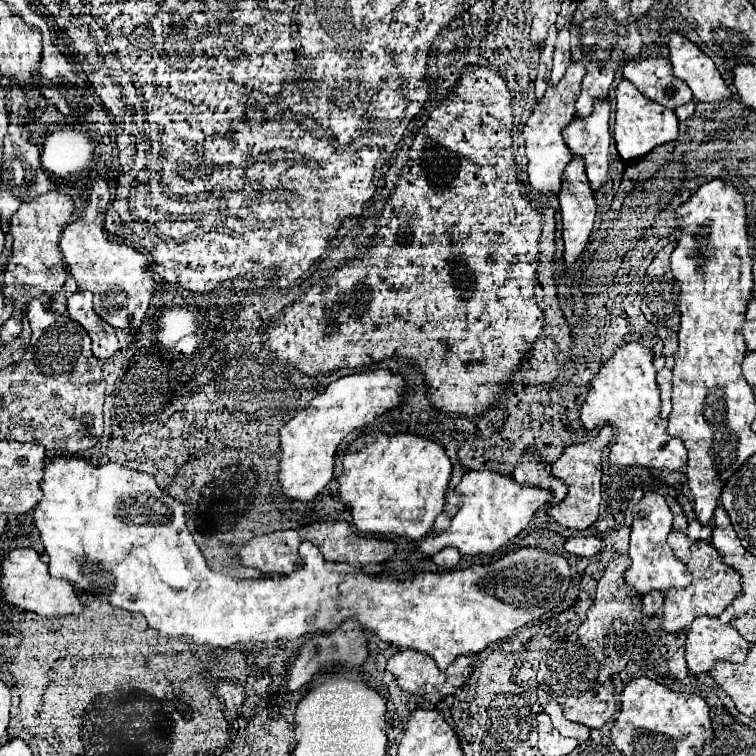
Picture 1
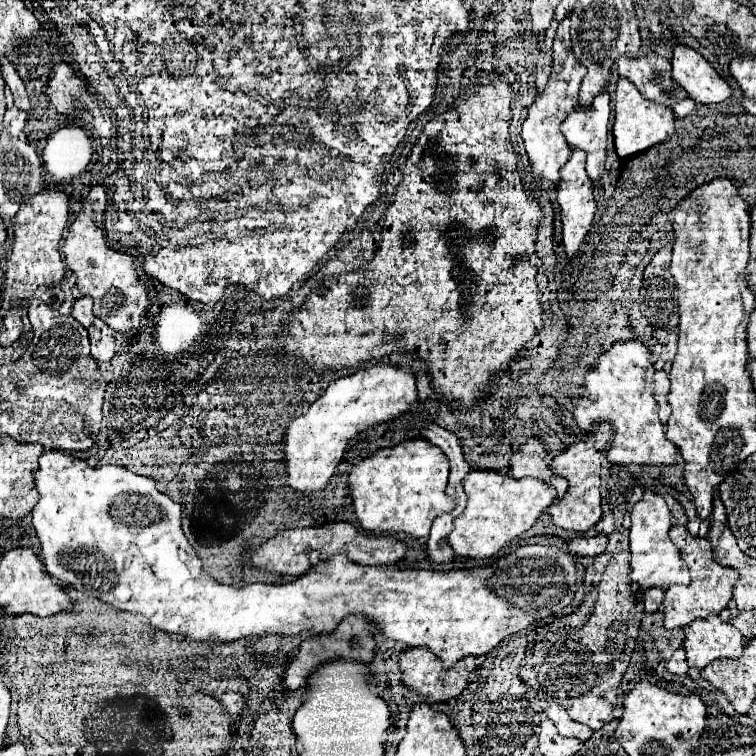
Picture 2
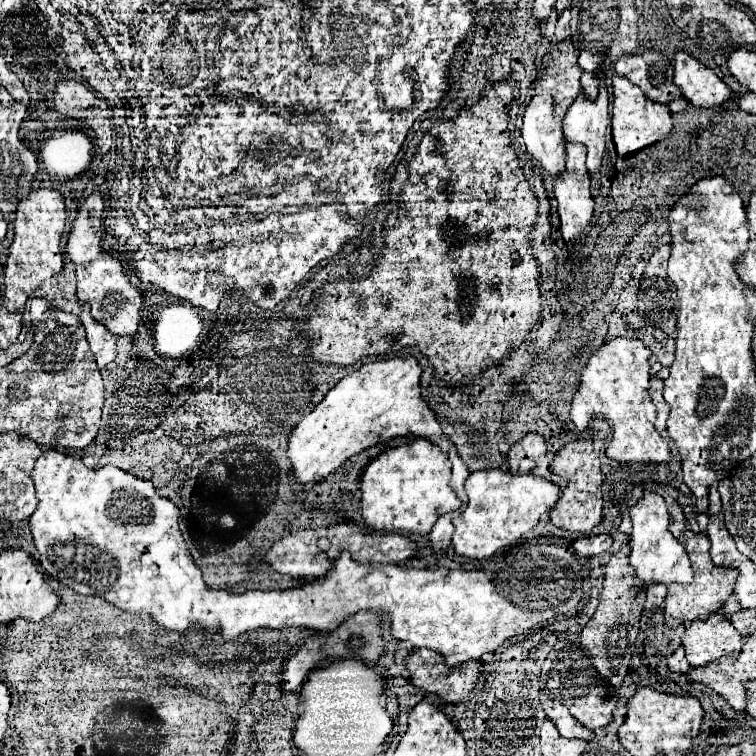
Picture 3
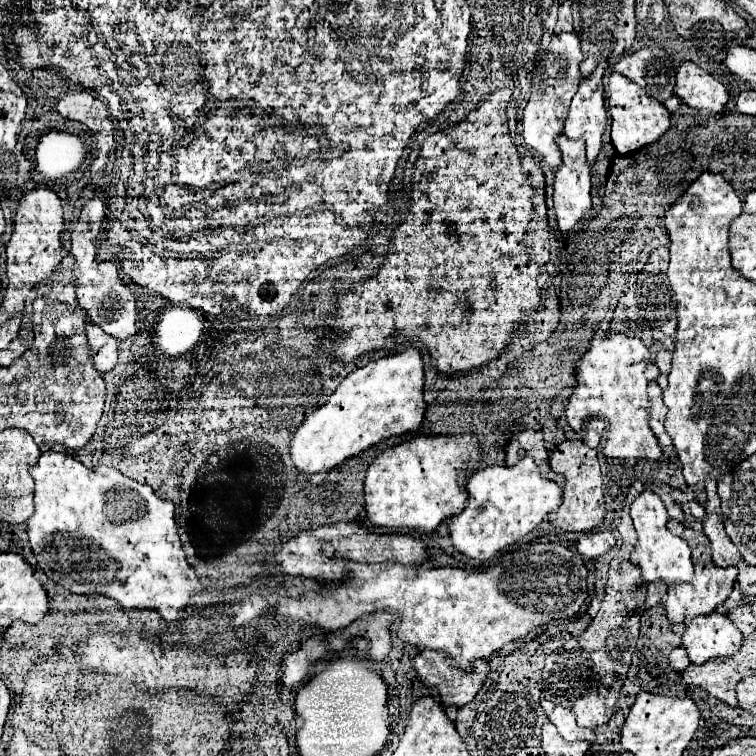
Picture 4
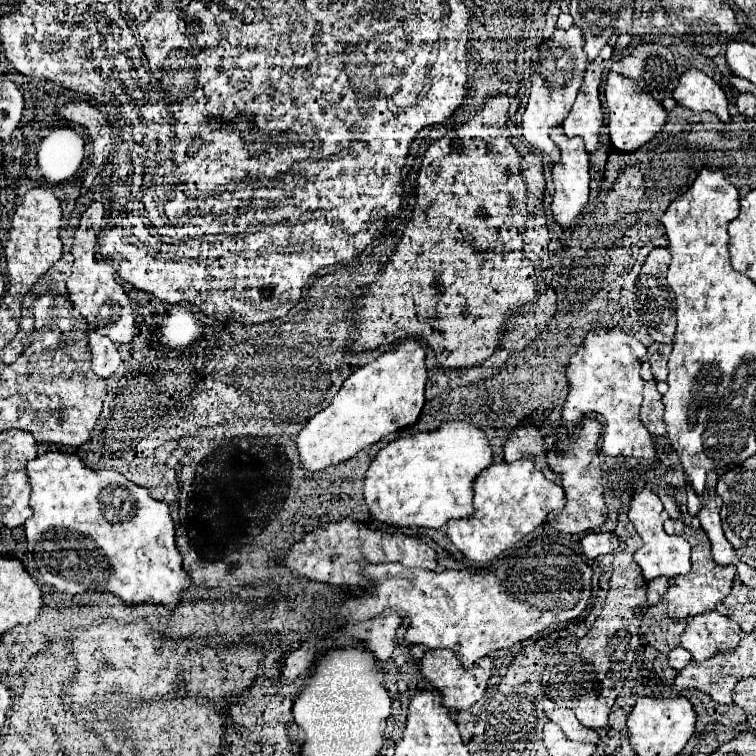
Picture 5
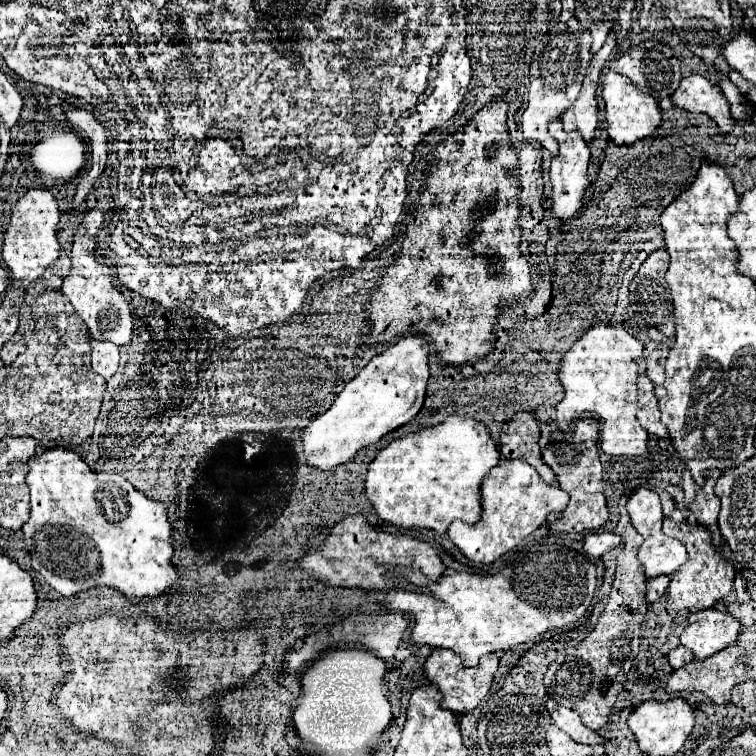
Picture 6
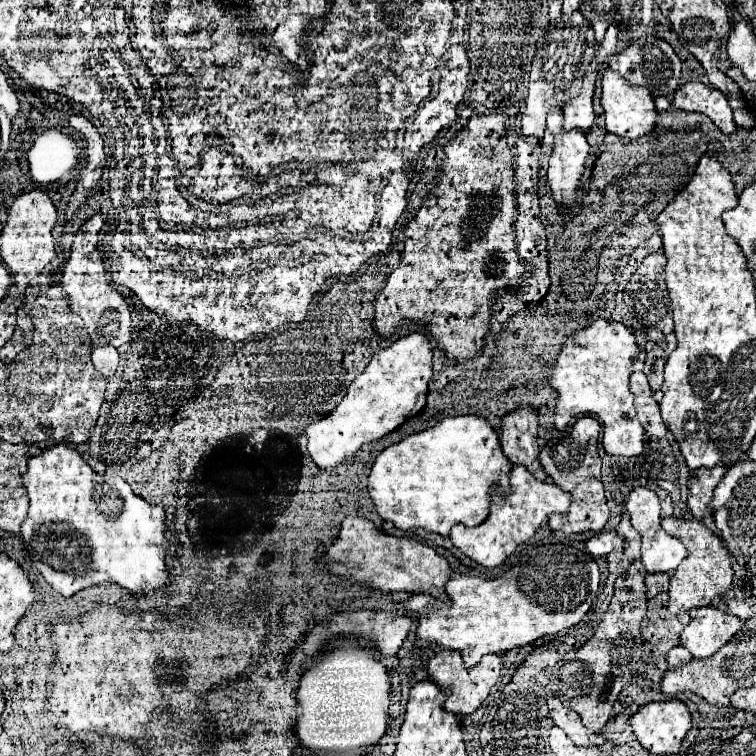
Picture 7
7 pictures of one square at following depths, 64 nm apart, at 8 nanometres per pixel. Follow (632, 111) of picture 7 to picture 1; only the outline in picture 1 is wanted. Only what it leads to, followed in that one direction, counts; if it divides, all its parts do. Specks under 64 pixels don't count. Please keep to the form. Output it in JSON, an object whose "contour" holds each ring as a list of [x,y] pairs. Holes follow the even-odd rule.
{"contour":[[[622,80],[616,88],[616,122],[614,122],[616,150],[622,156],[622,160],[630,162],[630,160],[642,158],[652,148],[672,142],[676,138],[678,138],[678,118],[674,110],[644,98],[632,82]]]}

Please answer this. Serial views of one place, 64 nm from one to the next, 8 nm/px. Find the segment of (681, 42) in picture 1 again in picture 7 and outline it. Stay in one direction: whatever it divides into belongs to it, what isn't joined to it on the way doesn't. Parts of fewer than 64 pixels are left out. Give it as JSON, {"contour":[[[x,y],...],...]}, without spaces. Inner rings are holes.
{"contour":[[[688,82],[676,90],[672,102],[678,110],[706,114],[724,134],[736,132],[732,108],[720,90],[714,90],[700,82]]]}

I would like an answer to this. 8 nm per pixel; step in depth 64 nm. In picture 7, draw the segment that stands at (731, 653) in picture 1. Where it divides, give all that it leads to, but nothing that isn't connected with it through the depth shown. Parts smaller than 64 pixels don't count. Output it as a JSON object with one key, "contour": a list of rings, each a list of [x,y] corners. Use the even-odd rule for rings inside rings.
{"contour":[[[704,606],[696,610],[696,616],[682,630],[680,640],[682,646],[688,648],[694,658],[708,658],[726,642],[730,642],[740,630],[740,626],[740,618],[726,614],[718,608]]]}

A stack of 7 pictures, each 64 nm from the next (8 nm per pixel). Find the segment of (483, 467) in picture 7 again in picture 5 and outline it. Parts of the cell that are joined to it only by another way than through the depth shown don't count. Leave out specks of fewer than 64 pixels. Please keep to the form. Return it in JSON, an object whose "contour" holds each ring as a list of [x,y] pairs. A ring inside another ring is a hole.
{"contour":[[[444,422],[434,432],[418,432],[408,438],[398,438],[382,448],[366,472],[364,497],[370,514],[380,522],[402,528],[420,526],[438,530],[452,518],[472,518],[474,480],[488,466],[492,466],[492,448],[486,434],[468,422]]]}

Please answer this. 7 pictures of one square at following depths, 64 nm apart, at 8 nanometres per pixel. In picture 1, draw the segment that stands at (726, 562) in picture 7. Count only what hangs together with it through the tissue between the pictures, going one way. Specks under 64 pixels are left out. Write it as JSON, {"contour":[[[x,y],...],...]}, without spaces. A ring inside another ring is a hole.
{"contour":[[[670,532],[668,544],[674,548],[676,558],[680,558],[688,570],[692,572],[692,584],[688,588],[672,588],[666,592],[664,600],[664,630],[666,632],[678,632],[692,624],[694,618],[698,616],[720,616],[726,606],[734,602],[734,598],[740,594],[740,576],[734,568],[726,566],[714,546],[706,540],[696,540],[692,542],[686,534],[682,532]]]}

